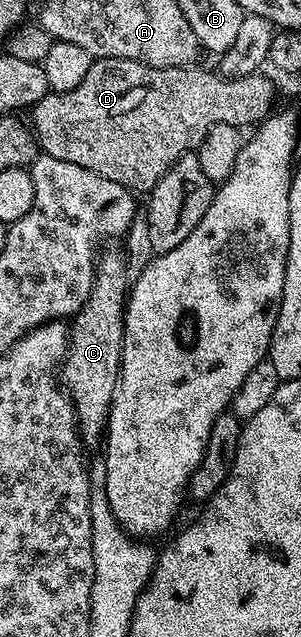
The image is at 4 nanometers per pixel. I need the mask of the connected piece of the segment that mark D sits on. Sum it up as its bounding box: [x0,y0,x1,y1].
[29,58,275,193]

